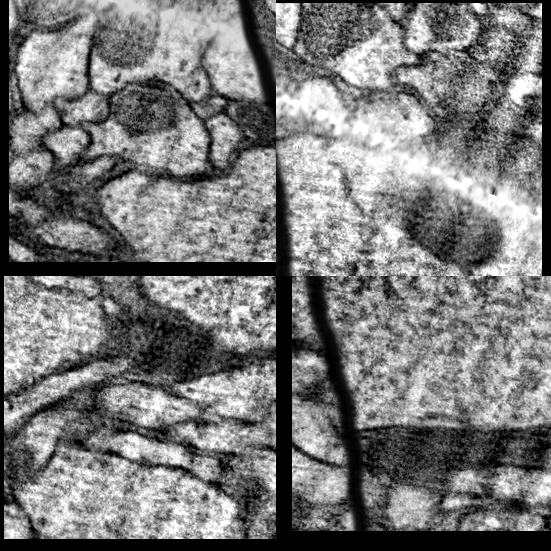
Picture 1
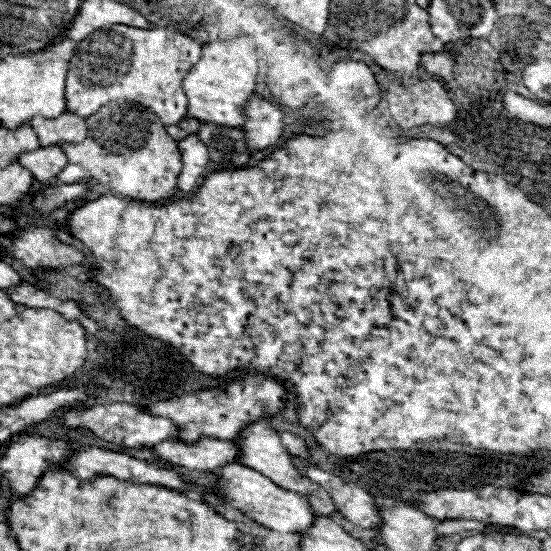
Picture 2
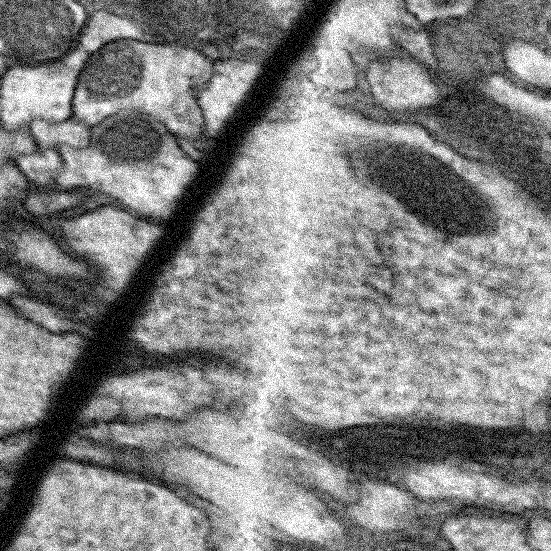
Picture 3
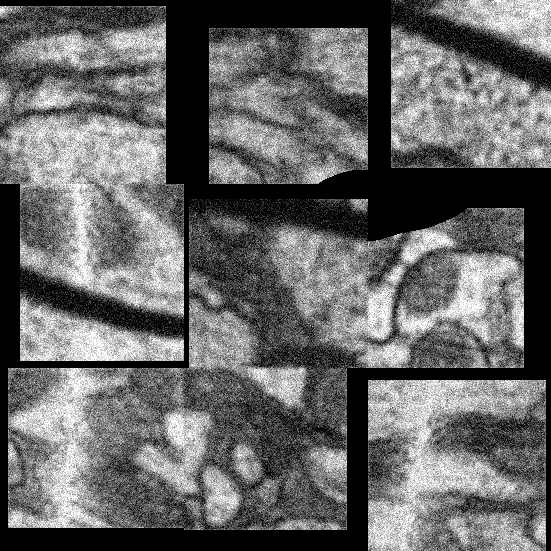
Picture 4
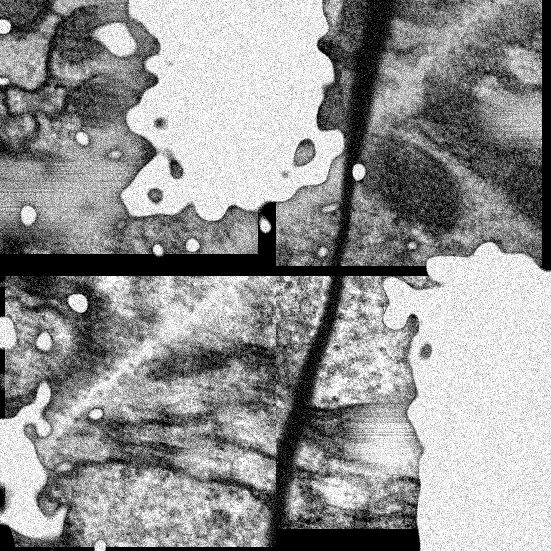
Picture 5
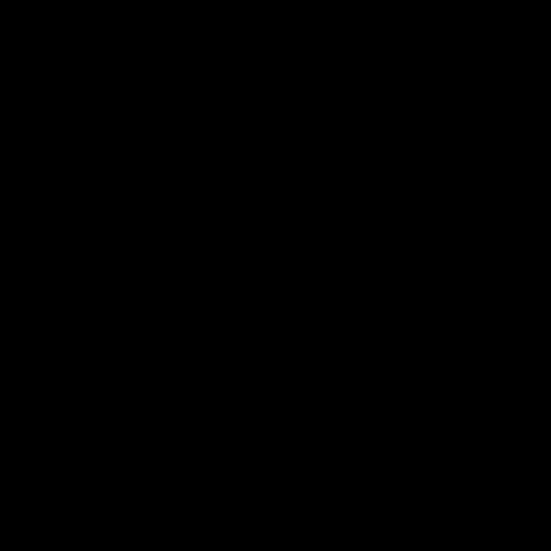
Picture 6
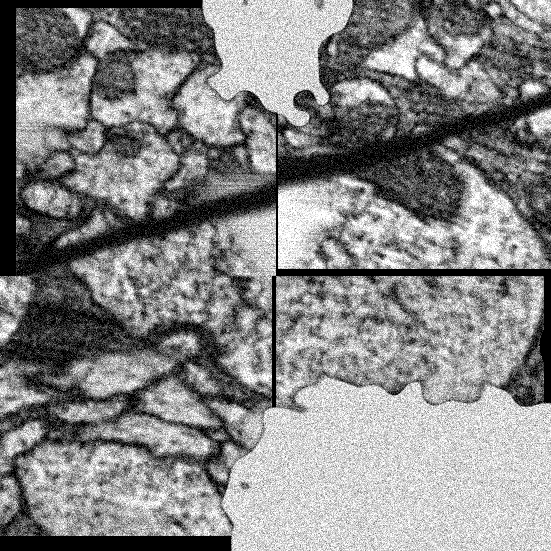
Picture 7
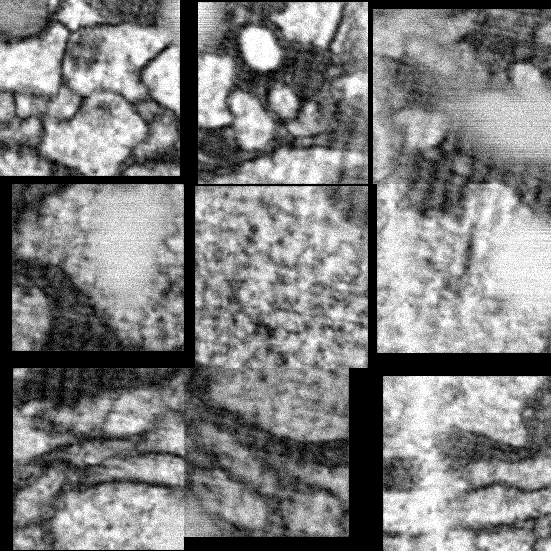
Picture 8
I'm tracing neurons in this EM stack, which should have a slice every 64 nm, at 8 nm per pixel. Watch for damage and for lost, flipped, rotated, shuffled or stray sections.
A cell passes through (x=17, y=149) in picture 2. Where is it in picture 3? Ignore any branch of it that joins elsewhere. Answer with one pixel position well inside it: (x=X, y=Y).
(x=0, y=146)

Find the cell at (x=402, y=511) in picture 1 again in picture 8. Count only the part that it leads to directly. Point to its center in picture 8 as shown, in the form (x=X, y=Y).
(x=314, y=512)

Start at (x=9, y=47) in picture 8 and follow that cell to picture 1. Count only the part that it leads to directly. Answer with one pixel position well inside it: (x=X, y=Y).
(x=51, y=66)

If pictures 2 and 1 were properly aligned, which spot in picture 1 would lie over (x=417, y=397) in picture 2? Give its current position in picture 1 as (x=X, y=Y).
(x=412, y=376)

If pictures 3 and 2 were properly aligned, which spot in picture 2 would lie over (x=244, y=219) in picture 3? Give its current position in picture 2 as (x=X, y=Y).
(x=288, y=237)

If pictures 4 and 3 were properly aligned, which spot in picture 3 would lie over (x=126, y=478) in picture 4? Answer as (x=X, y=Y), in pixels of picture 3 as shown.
(x=470, y=109)

